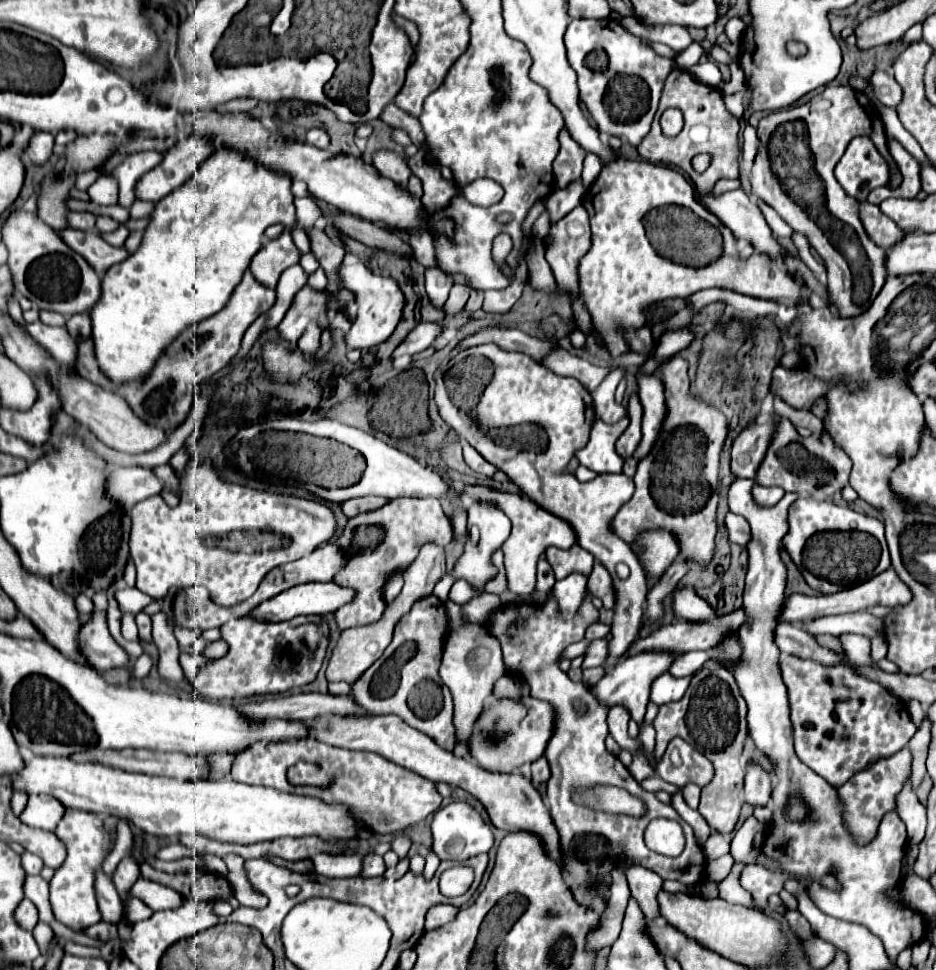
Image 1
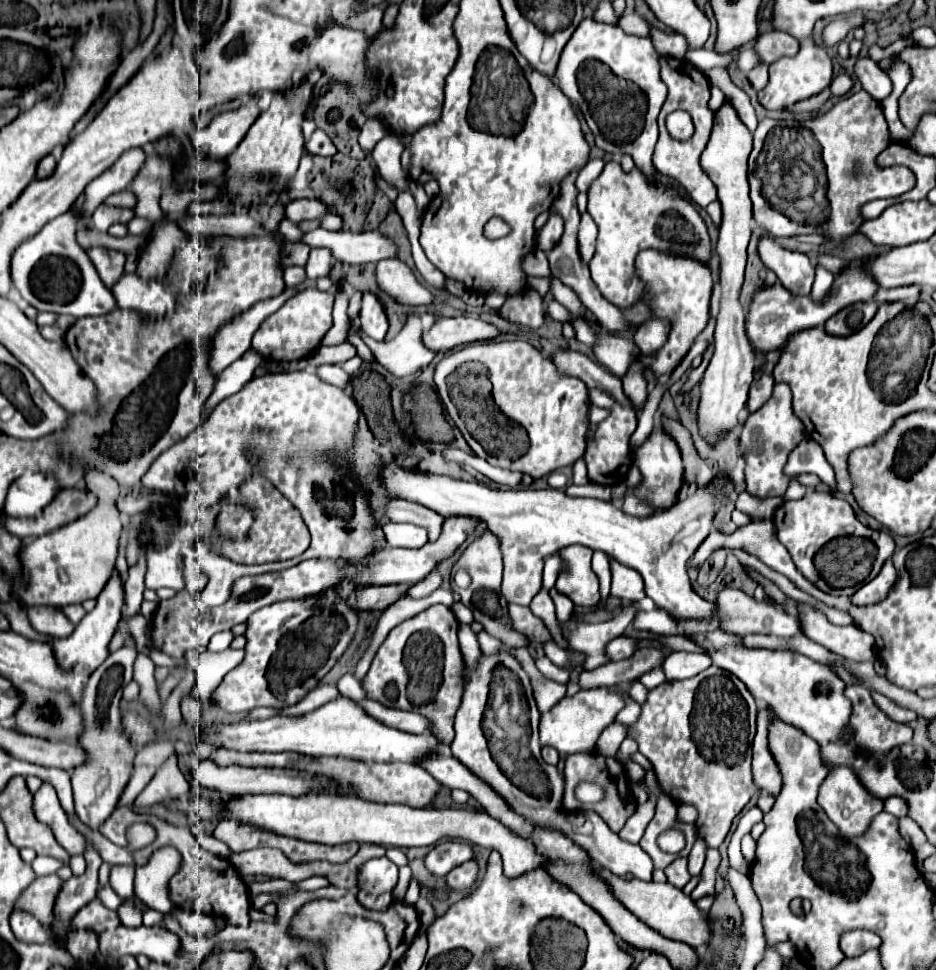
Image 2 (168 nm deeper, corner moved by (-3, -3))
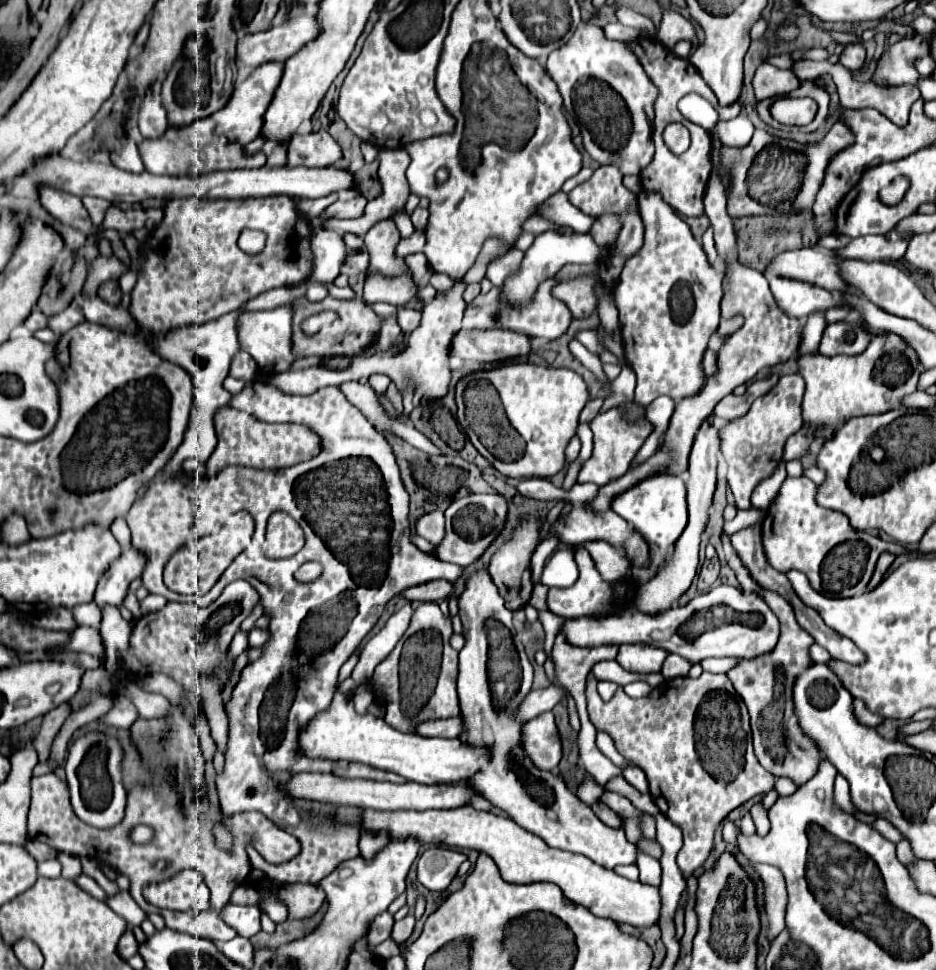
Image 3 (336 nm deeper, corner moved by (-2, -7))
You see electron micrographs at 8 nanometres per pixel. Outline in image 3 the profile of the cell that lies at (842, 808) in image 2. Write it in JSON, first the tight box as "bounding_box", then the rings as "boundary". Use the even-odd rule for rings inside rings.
{"bounding_box":[835,775,855,813],"boundary":[[[837,775],[835,779],[835,803],[847,813],[853,813],[855,809],[851,803],[851,795],[849,795],[849,783],[841,775]]]}

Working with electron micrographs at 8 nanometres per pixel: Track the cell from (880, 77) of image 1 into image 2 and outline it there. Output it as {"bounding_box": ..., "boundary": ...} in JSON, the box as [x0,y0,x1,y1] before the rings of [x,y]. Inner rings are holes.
{"bounding_box":[856,59,892,101],"boundary":[[[860,59],[856,63],[856,75],[862,83],[862,89],[868,91],[876,101],[884,101],[892,93],[892,81],[890,77],[878,67],[872,59]]]}

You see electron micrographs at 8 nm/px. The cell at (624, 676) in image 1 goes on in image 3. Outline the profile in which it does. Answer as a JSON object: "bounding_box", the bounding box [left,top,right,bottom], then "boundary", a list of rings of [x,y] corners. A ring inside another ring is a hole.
{"bounding_box":[577,773,603,805],"boundary":[[[585,773],[585,781],[579,787],[579,791],[577,791],[579,799],[583,803],[587,803],[587,805],[593,805],[593,803],[597,803],[597,799],[601,797],[601,793],[603,793],[603,787],[597,785],[597,781],[589,773]]]}

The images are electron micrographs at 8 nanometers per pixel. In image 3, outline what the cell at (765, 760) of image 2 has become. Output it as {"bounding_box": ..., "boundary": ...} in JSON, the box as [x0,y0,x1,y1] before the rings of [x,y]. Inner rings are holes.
{"bounding_box":[727,551,823,785],"boundary":[[[731,551],[731,555],[729,555],[729,567],[735,571],[735,575],[741,583],[741,589],[745,593],[757,591],[759,595],[765,597],[767,605],[773,609],[773,613],[781,621],[781,637],[779,637],[777,647],[771,653],[767,653],[763,657],[749,659],[749,661],[739,661],[727,673],[727,677],[733,683],[733,689],[737,691],[737,695],[741,695],[743,703],[749,709],[753,747],[755,747],[755,755],[757,755],[759,763],[775,777],[789,777],[797,785],[803,785],[805,781],[809,781],[817,773],[817,767],[823,759],[823,753],[817,747],[817,743],[813,743],[813,739],[809,739],[801,731],[801,727],[797,723],[797,715],[793,711],[793,683],[797,681],[797,675],[801,675],[801,671],[807,671],[813,665],[813,659],[809,657],[809,647],[815,641],[809,639],[809,635],[805,635],[805,631],[799,627],[791,605],[781,595],[761,589],[749,577],[749,571],[743,567],[743,563],[735,551]]]}

